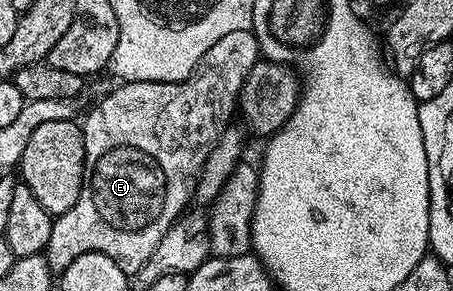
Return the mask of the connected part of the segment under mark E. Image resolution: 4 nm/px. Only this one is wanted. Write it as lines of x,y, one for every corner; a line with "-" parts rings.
251,29
233,31
231,34
225,35
225,39
217,39
217,43
213,43
213,47
209,47
209,51
205,51
201,63
185,80
119,83
116,84
116,89
108,97
101,98
88,111
87,118
82,118
81,121
83,138
85,139
85,151
87,152
85,155
87,172
77,203
73,203
73,207
69,207
69,211
58,214
51,222
51,234
49,235
45,256
51,264
52,270
61,271
65,267
69,267
69,263
73,263
73,259
77,259
77,255
85,255
86,253
104,253
109,255
109,259
113,259
117,263
117,267
121,267
121,271
125,271
129,275
134,275
146,263
149,255
153,255
157,243
161,243
165,231
169,231
169,227
179,220
181,214
188,208
186,205
192,204
195,184
199,180
199,172
203,169
205,159
209,159
213,147
219,143
219,137
227,130
227,126
232,124
233,117
231,117
231,112
236,112
241,87
245,83
249,71
253,71
253,67
260,59
259,44
254,32

